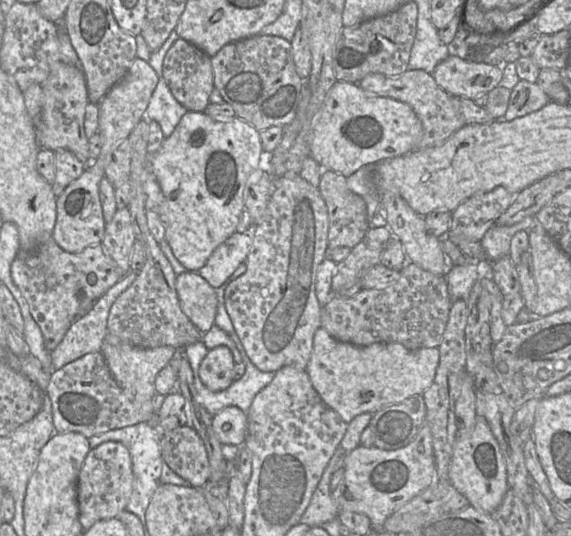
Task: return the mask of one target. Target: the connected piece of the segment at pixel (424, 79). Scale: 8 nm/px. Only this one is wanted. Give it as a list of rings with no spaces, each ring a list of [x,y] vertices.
[[[407,70],[395,77],[372,73],[365,76],[358,84],[369,93],[389,97],[412,107],[423,126],[423,137],[416,149],[426,149],[440,145],[466,125],[459,111],[457,96],[453,96],[439,87],[433,75],[423,70]]]

